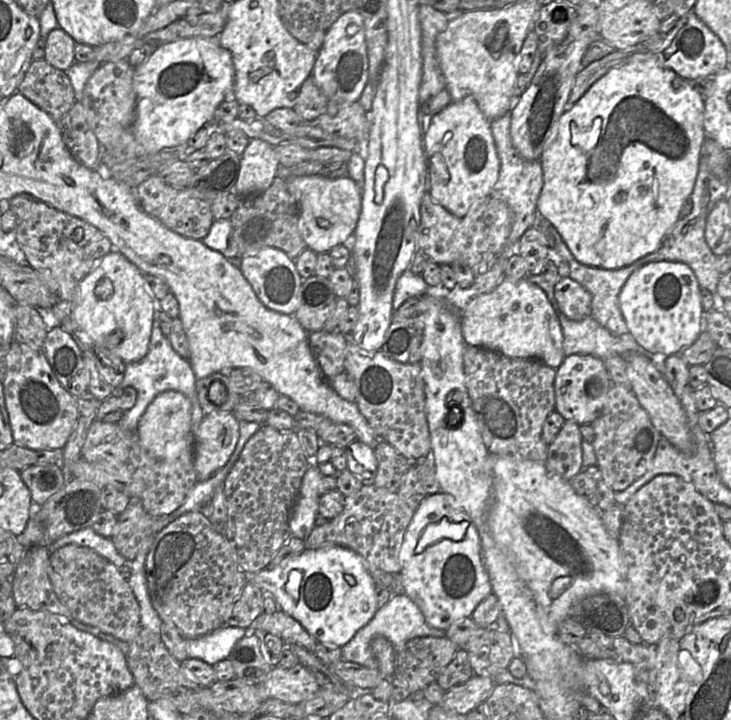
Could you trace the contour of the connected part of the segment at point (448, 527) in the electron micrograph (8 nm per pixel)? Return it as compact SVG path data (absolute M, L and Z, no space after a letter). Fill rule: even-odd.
M444 492L427 495L415 510L400 548L399 561L405 594L419 607L431 627L446 631L452 624L471 617L478 604L492 594L479 532L453 496Z

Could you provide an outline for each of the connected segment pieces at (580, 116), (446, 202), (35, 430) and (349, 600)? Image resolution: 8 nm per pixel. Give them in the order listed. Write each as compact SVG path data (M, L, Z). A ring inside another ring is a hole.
M637 54L626 64L610 69L574 105L568 106L539 159L543 170L543 187L536 208L539 216L553 224L578 262L597 268L619 269L657 250L664 236L680 219L681 208L690 198L695 185L700 168L701 150L706 139L703 127L704 105L705 99L688 80L661 65L653 55Z
M474 97L452 101L433 115L423 137L423 147L430 177L432 199L456 217L466 216L490 194L498 180L500 161L490 122Z
M14 341L4 361L3 392L14 442L33 450L62 450L80 417L77 398L59 383L43 349Z
M342 546L304 550L281 565L249 575L249 580L271 595L278 608L297 620L317 642L327 645L346 645L378 609L376 585L366 563L354 550Z

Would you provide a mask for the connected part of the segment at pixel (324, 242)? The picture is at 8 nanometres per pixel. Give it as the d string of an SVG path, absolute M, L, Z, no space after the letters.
M313 175L290 177L285 181L298 208L298 230L306 248L321 254L350 241L359 219L362 201L362 191L353 179L349 176L329 179Z

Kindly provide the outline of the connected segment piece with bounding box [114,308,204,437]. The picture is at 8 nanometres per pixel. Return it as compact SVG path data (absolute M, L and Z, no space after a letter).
M158 312L154 314L149 349L146 356L138 361L126 363L124 378L121 384L114 389L118 392L127 386L134 387L137 390L137 400L135 405L124 411L124 414L118 424L125 430L135 432L138 422L148 405L160 393L167 390L174 390L183 393L188 397L192 405L191 413L191 433L196 435L198 428L204 418L202 408L200 406L197 393L195 374L188 360L182 358L172 347L168 337L166 337L159 326Z

